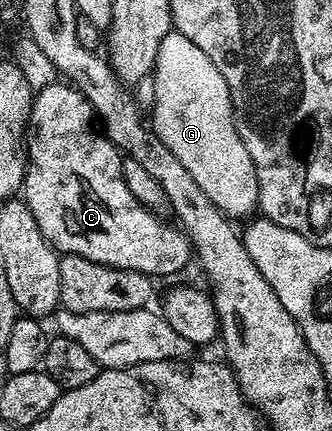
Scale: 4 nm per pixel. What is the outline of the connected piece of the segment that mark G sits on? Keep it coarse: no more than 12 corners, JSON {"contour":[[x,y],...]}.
{"contour":[[158,47],[150,128],[225,217],[258,175],[202,47]]}

